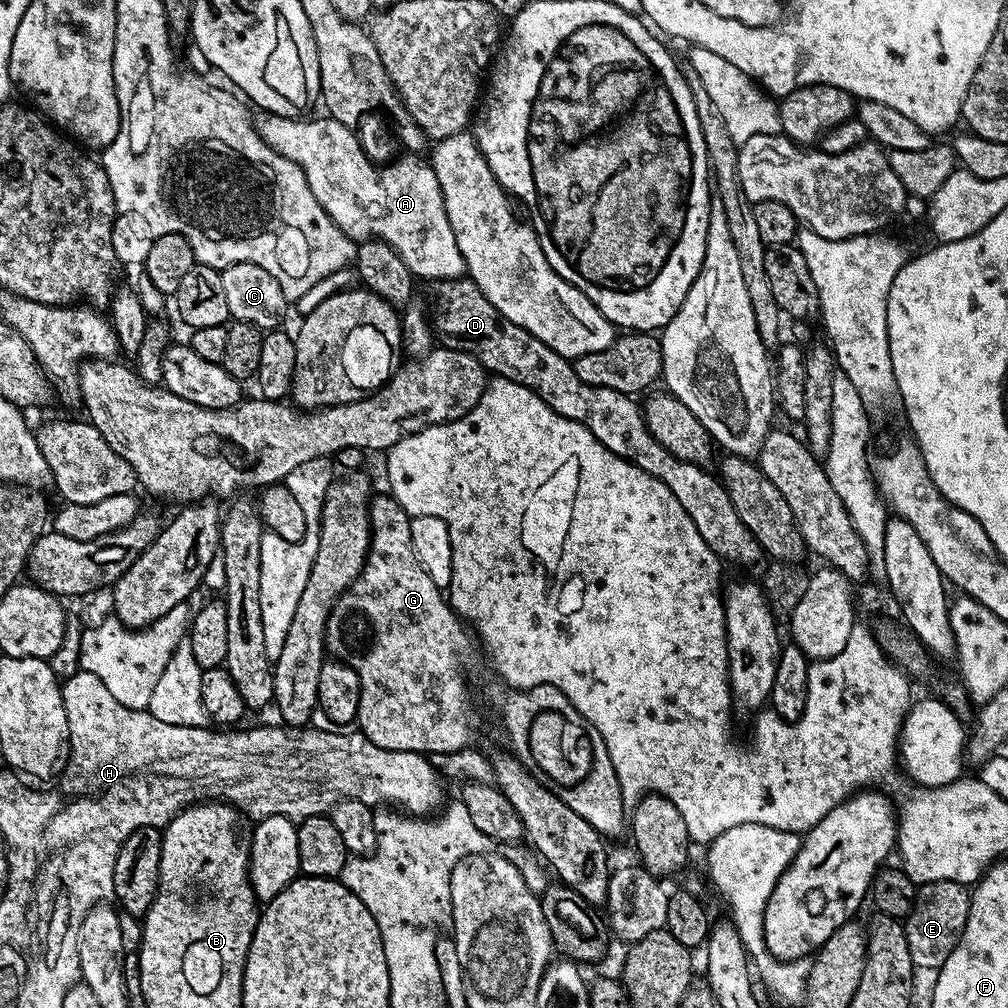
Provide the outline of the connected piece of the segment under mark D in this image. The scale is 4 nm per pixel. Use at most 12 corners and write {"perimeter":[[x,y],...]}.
{"perimeter":[[446,280],[447,347],[537,392],[658,477],[721,561],[756,564],[723,483],[650,434],[629,393],[581,382],[473,280]]}

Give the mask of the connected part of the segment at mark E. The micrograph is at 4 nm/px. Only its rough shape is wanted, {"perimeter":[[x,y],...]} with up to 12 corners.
{"perimeter":[[919,885],[903,921],[917,969],[938,970],[970,910],[965,885]]}

